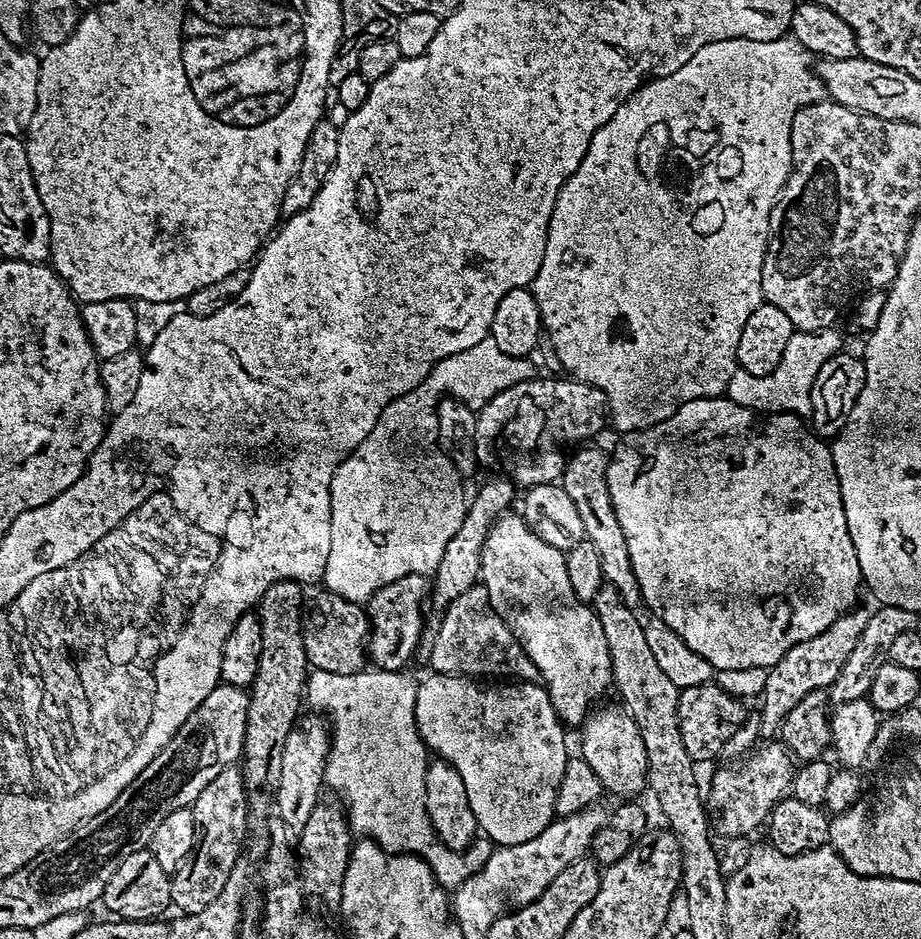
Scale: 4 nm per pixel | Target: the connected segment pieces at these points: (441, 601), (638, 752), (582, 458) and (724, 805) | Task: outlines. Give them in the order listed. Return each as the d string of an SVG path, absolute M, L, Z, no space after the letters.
M503 475L488 480L476 492L476 497L467 501L462 518L462 526L458 526L458 534L450 538L446 546L446 554L442 554L442 560L438 562L434 575L430 580L430 600L436 603L440 610L447 608L458 594L466 594L480 580L480 567L482 566L482 546L486 542L486 534L496 525L496 521L509 511L508 508L518 496L517 485L511 479Z
M623 707L600 708L588 713L583 725L584 737L580 740L579 755L598 774L598 782L605 793L613 792L616 798L636 798L645 791L648 782L646 766L646 746L642 742L642 734L638 734L638 726Z
M580 446L576 452L567 457L562 483L566 494L570 494L574 506L578 509L578 514L582 517L585 537L594 542L594 550L598 550L598 558L602 566L602 574L605 581L613 584L616 589L624 595L626 606L630 606L638 618L638 626L642 626L642 634L646 637L646 642L653 652L658 666L674 682L678 689L698 686L699 684L709 683L713 679L714 669L706 658L694 654L662 618L658 618L640 598L640 587L632 573L630 566L630 550L626 550L626 536L622 534L622 526L618 526L618 518L614 514L614 506L610 502L610 490L606 486L606 470L608 469L608 456L596 446Z
M768 742L763 746L757 747L749 752L743 758L735 762L725 763L724 768L720 768L712 776L712 785L706 788L706 804L714 813L714 828L721 832L727 838L748 838L751 837L752 831L756 827L763 825L768 817L772 815L774 806L780 800L785 799L789 795L792 779L798 767L797 761L783 742Z

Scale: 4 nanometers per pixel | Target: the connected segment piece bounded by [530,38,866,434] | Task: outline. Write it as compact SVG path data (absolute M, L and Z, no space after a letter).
M719 40L704 44L690 58L690 62L682 66L682 70L674 70L674 74L658 76L641 83L640 87L618 106L618 110L614 110L614 118L610 118L610 122L603 124L594 134L594 138L590 138L590 146L578 170L574 170L571 178L564 183L558 194L558 202L554 202L554 214L550 218L546 238L546 254L542 258L538 274L532 279L530 291L538 302L540 323L558 354L561 369L571 379L581 380L584 384L602 390L602 394L608 399L607 411L610 413L611 427L613 424L618 430L617 433L637 432L640 428L649 428L670 418L670 414L686 402L698 398L724 396L725 393L727 399L733 400L738 406L746 406L751 412L792 412L795 416L804 418L812 411L810 394L814 390L814 378L818 378L818 370L822 370L826 361L838 355L842 348L854 358L865 359L866 340L863 335L852 334L856 336L850 337L845 344L840 344L837 329L830 327L823 328L820 332L793 331L790 342L786 342L786 350L782 350L782 362L778 362L778 366L774 366L770 374L750 374L742 370L736 362L736 347L738 338L742 338L742 326L746 326L746 318L750 318L750 314L754 314L756 307L764 300L762 266L768 253L770 214L781 190L784 189L784 184L788 181L788 175L792 172L790 130L794 114L803 104L813 104L816 100L825 99L825 96L824 83L816 75L812 53L807 52L796 40Z

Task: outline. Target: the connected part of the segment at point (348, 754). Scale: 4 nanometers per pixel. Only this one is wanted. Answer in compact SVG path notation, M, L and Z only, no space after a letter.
M401 670L396 672L396 716L388 716L388 724L372 724L372 720L366 720L364 716L340 716L340 748L332 748L328 751L328 761L325 766L324 783L330 789L336 788L336 792L341 796L339 799L341 801L348 800L347 807L350 809L348 817L348 826L352 829L353 833L360 838L370 838L375 840L381 848L387 853L396 854L411 854L414 856L421 856L421 858L427 862L432 868L432 873L436 876L436 881L441 884L446 890L455 890L462 886L462 882L466 882L470 877L472 877L473 872L478 872L486 866L486 862L490 858L492 852L494 851L494 845L491 840L487 838L477 838L473 840L472 845L469 848L465 848L463 852L455 852L450 850L445 846L440 839L436 836L436 831L434 826L430 822L430 818L426 814L426 766L428 765L430 759L430 753L427 748L425 748L420 735L416 730L416 686L417 681L415 679L411 680L408 677L409 673L407 671Z

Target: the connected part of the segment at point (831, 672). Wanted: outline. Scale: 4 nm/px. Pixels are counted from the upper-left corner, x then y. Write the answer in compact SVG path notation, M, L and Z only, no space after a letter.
M856 611L845 612L826 630L822 630L822 634L814 634L814 638L806 642L790 646L790 650L782 654L780 661L763 673L764 689L760 692L760 709L758 709L761 737L775 737L786 714L790 714L790 710L794 710L794 706L798 706L798 702L802 702L806 694L814 690L826 690L832 685L834 678L838 678L842 665L846 663L846 658L850 658L850 653L854 651L854 645L857 644L862 630L866 630L869 613Z

